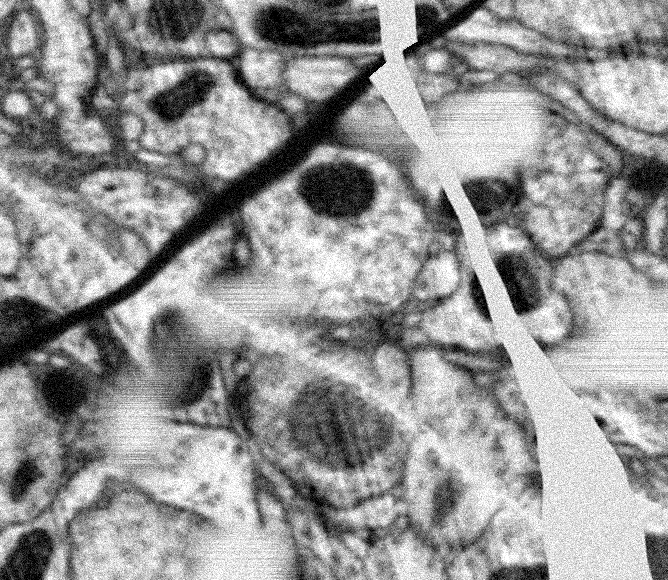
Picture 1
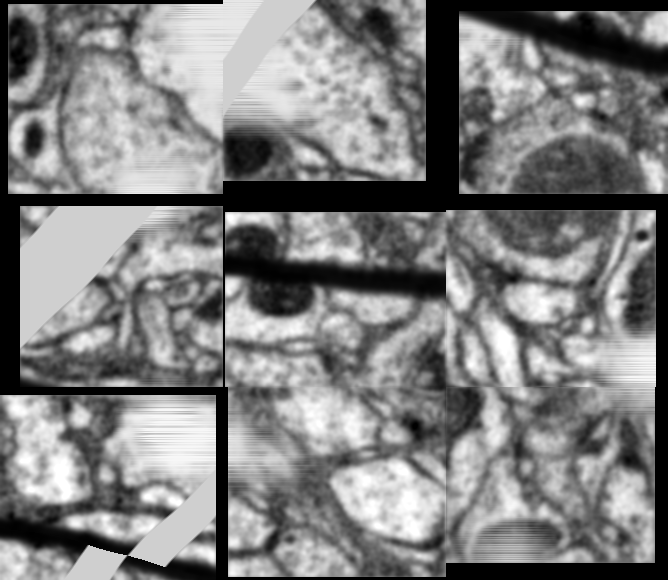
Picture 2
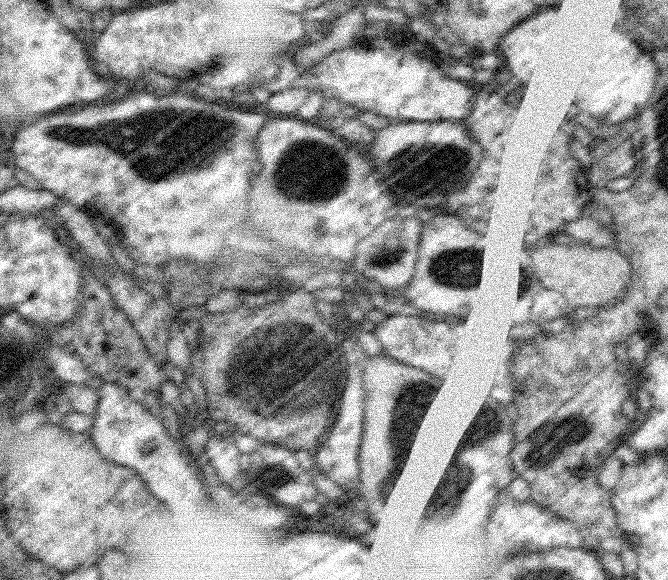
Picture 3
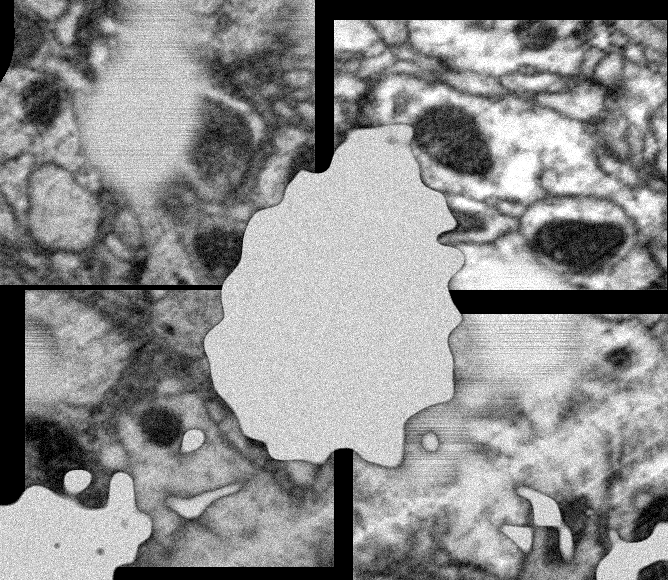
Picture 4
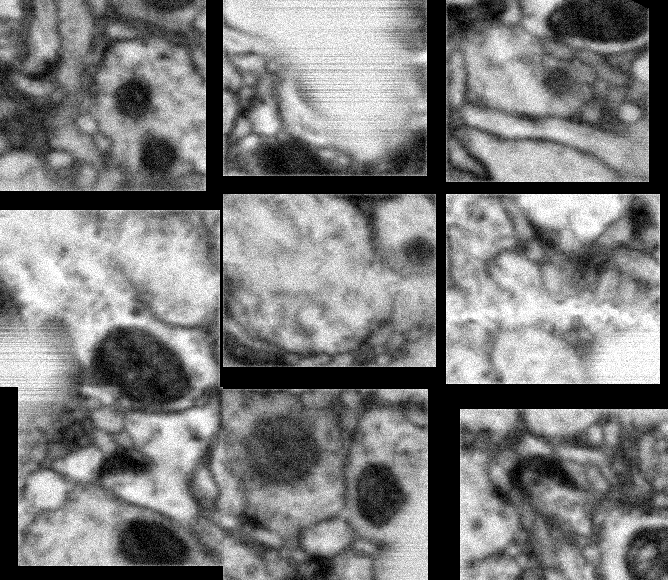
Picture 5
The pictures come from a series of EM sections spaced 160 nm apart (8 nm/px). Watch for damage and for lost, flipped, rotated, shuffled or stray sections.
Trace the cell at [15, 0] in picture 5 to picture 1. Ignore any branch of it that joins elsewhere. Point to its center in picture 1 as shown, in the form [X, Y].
[22, 38]

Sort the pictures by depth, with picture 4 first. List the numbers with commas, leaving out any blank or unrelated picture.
4, 3, 2, 1, 5

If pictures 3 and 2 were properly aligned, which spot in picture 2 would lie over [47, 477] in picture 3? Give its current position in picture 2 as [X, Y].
[95, 94]

